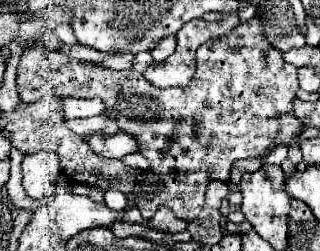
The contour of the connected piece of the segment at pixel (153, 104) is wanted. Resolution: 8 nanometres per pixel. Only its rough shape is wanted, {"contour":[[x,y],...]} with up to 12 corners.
{"contour":[[258,16],[196,54],[184,88],[44,44],[16,88],[102,98],[160,204],[194,220],[210,180],[288,146],[296,68]]}

